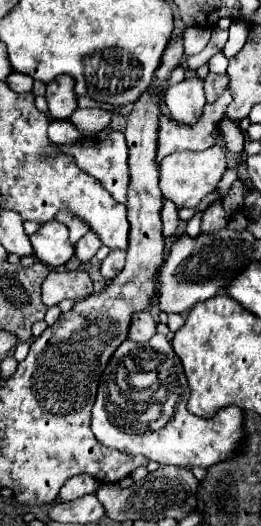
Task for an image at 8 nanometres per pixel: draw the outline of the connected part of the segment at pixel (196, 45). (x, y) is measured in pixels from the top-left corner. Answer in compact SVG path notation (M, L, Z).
M188 26L184 32L182 32L182 38L184 38L184 54L190 56L190 54L198 54L200 50L204 50L204 46L208 44L210 40L210 30L204 28L204 26Z

